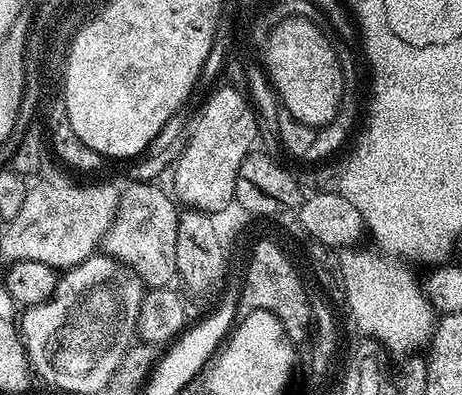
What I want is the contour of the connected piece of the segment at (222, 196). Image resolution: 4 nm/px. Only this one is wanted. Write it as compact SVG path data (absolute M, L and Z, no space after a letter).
M222 87L214 91L206 99L206 104L198 111L194 124L190 127L190 136L186 139L186 148L182 155L177 156L173 164L174 191L173 194L186 202L185 206L200 211L216 212L223 211L225 207L235 202L234 190L236 189L236 177L244 157L255 150L254 142L259 142L258 116L247 96L242 95L234 87Z

